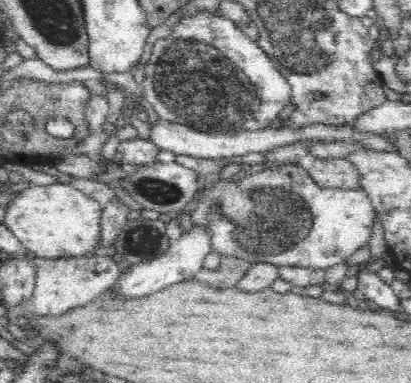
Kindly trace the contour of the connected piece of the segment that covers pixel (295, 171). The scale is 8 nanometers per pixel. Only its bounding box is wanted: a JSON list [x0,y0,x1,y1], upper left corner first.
[192,166,377,272]

